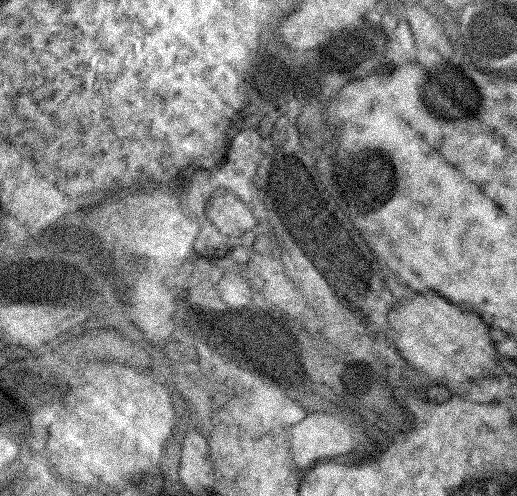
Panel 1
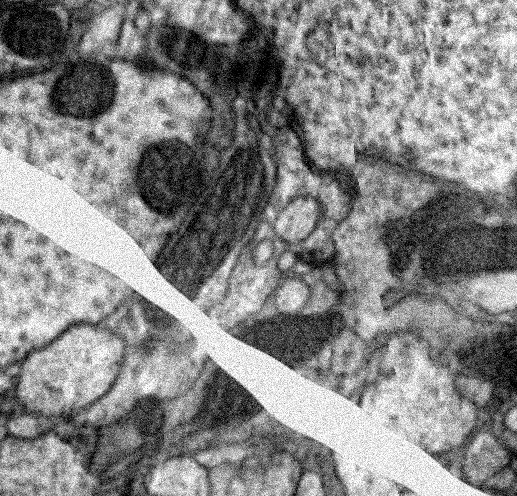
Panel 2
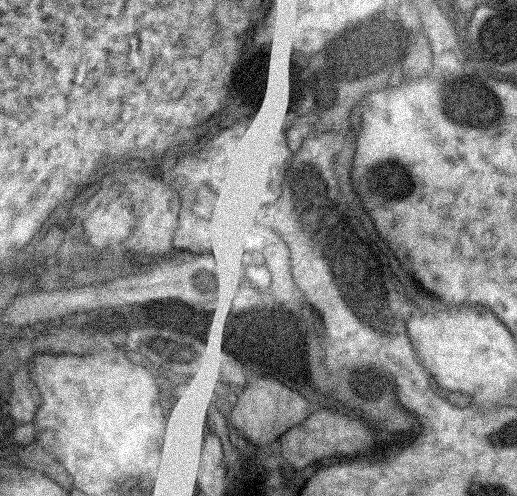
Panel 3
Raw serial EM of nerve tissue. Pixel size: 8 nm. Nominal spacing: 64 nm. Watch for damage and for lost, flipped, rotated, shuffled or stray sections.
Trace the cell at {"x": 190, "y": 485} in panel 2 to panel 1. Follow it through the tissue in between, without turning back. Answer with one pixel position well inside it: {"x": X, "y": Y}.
{"x": 319, "y": 436}

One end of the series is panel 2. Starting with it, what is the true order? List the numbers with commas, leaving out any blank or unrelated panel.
2, 1, 3

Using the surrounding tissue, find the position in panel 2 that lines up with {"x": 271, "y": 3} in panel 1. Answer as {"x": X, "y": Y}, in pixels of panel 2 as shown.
{"x": 262, "y": 0}

